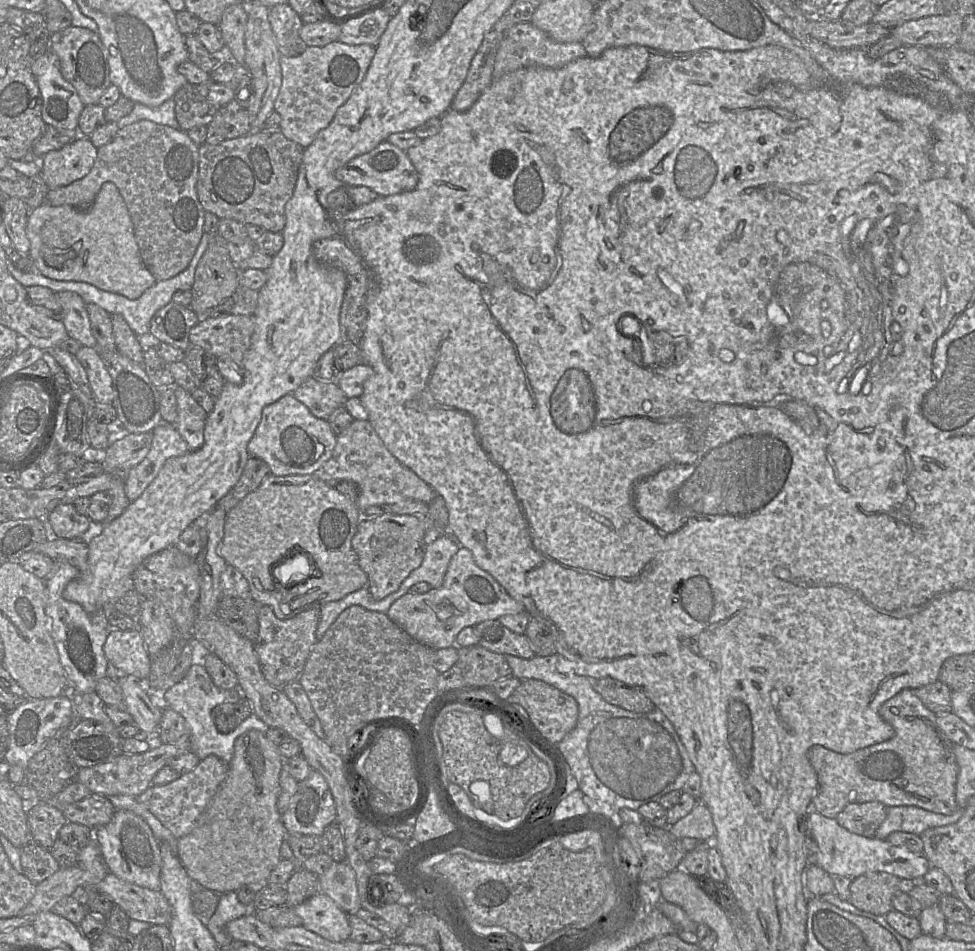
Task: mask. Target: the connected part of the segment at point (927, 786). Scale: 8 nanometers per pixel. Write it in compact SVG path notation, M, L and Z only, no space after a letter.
M904 689L896 694L894 697L886 701L879 709L879 715L881 718L889 723L894 731L894 736L884 742L874 744L872 746L857 750L850 754L840 754L824 748L820 745L812 746L808 751L808 758L816 772L818 779L818 788L811 802L811 810L818 812L819 814L828 817L835 818L848 804L852 803L864 803L864 802L880 802L886 807L893 806L917 806L922 809L944 815L951 815L957 809L957 802L955 798L955 788L958 776L958 766L956 763L955 755L952 750L953 744L948 742L940 732L937 725L937 715L930 711L921 700L910 689Z

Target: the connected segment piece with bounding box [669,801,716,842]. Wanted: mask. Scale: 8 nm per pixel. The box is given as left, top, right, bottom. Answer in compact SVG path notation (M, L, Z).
M698 801L692 811L669 827L670 832L678 839L696 838L712 842L715 836L715 825L708 807Z

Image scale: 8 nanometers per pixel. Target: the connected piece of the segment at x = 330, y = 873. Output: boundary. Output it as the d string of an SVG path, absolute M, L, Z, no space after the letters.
M334 862L318 877L319 891L329 896L344 912L354 915L361 908L356 873L346 862Z

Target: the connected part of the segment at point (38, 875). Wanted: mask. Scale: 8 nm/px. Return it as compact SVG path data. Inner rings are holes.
M32 841L21 848L23 874L33 883L38 884L60 869L50 850Z

